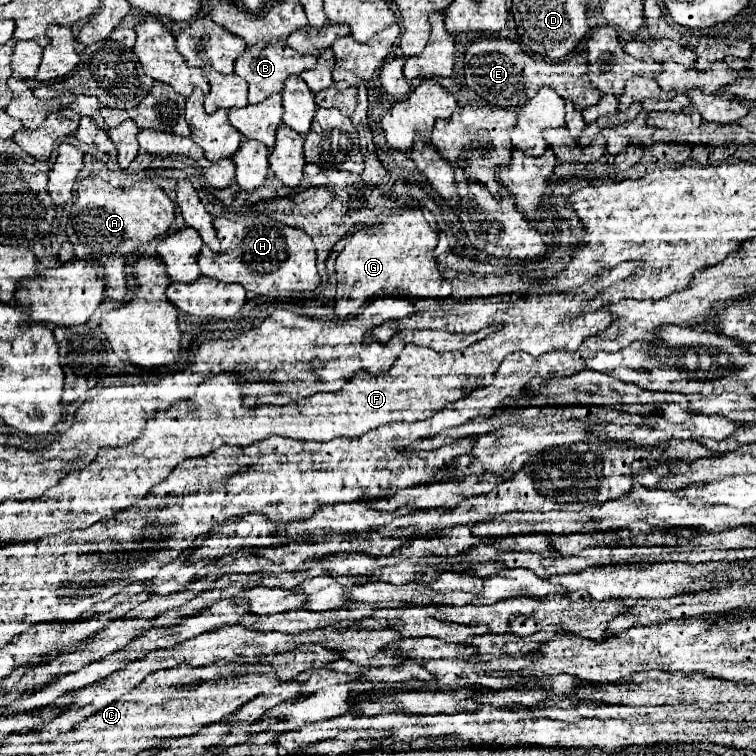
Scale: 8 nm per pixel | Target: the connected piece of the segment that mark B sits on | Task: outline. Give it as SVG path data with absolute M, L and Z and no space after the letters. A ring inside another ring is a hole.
M258 41L256 45L250 45L240 55L240 59L236 61L234 73L238 73L250 87L248 89L248 103L260 103L264 99L268 99L272 93L280 93L282 87L284 87L284 81L290 75L300 75L300 73L304 73L312 67L316 67L316 57L314 55L298 55L286 43Z

